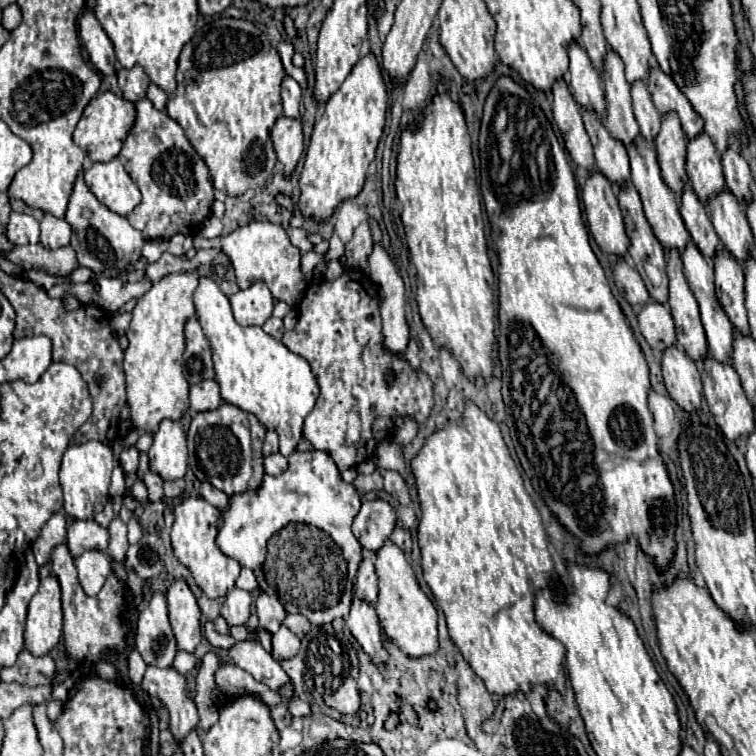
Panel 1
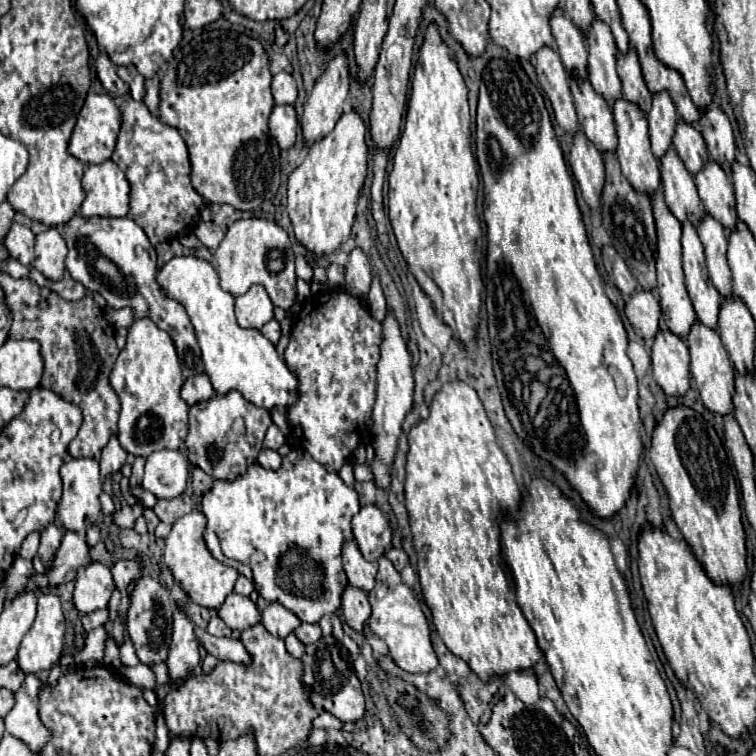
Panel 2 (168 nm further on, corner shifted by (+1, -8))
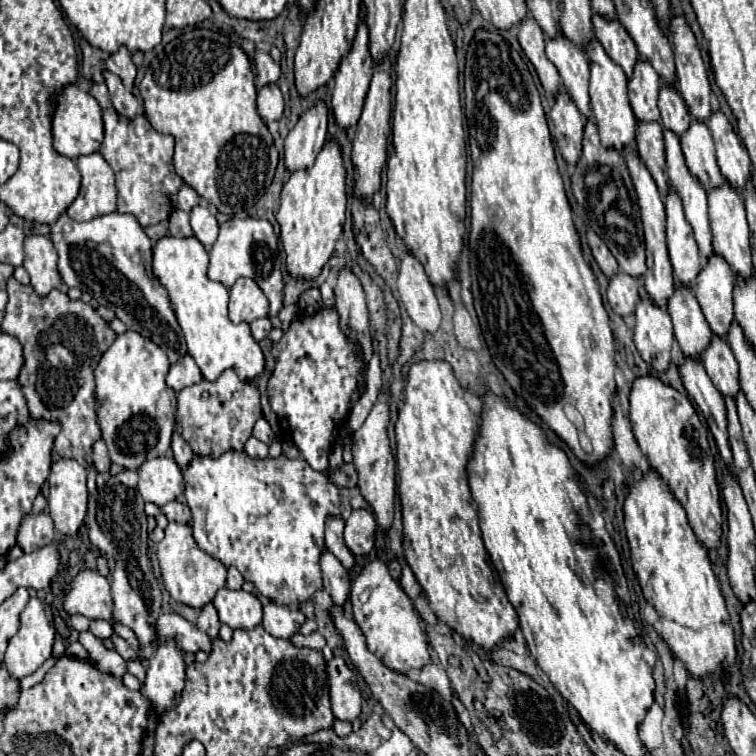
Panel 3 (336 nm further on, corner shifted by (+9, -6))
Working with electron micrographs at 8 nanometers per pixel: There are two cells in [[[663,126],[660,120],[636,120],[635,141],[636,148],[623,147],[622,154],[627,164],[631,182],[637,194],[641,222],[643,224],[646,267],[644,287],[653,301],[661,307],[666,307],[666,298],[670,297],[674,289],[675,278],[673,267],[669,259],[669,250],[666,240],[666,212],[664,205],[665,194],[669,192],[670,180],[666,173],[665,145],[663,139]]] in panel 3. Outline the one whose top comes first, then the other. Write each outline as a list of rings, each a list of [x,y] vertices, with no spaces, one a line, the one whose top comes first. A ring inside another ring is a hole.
[[[636,120],[636,150],[643,163],[647,166],[647,169],[649,169],[649,173],[653,176],[659,194],[661,194],[662,198],[665,198],[665,194],[669,192],[671,186],[666,173],[663,129],[660,120]]]
[[[628,146],[623,147],[623,157],[627,164],[631,182],[635,193],[637,194],[637,204],[639,204],[641,222],[643,224],[645,249],[646,249],[646,267],[644,278],[644,287],[652,297],[653,301],[661,307],[666,307],[666,298],[670,297],[671,290],[674,289],[675,278],[673,276],[673,267],[669,259],[669,250],[666,240],[666,212],[664,198],[659,194],[655,180],[641,157],[639,157],[636,148]]]

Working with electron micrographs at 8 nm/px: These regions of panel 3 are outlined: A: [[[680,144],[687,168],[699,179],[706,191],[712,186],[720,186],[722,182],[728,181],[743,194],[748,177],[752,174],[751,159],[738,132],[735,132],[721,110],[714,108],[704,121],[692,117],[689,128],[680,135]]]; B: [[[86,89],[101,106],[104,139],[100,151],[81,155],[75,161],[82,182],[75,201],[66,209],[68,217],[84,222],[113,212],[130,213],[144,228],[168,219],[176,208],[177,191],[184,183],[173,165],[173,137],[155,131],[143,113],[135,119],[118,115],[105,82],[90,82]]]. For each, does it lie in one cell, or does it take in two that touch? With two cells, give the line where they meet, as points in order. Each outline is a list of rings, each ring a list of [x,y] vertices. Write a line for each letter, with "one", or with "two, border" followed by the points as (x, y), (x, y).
A: two, border (704, 121), (712, 137), (718, 169), (727, 180)
B: two, border (98, 151), (114, 174), (117, 193), (115, 199), (116, 211)

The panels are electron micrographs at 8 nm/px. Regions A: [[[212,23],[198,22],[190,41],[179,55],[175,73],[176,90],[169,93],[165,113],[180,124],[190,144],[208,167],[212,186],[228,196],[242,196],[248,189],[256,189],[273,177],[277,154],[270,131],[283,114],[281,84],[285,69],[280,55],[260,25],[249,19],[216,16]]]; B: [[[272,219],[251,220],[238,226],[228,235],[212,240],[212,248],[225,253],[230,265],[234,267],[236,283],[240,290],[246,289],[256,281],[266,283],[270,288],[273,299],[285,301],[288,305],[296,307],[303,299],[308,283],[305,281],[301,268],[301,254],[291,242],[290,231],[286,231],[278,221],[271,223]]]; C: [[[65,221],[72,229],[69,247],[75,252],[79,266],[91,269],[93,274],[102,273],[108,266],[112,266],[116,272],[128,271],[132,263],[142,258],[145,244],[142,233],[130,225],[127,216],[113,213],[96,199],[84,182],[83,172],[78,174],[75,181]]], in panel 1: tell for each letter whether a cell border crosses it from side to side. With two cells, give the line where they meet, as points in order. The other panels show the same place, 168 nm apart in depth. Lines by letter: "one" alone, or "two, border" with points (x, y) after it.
A: one
B: one
C: one

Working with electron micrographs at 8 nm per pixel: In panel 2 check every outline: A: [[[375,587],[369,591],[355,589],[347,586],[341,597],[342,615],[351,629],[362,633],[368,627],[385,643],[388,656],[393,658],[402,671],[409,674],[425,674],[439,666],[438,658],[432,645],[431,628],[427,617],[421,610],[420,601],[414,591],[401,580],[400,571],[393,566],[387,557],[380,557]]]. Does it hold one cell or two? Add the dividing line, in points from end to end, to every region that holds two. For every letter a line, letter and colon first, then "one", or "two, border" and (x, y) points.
A: two, border (368, 594), (367, 600), (370, 604), (371, 612), (368, 617), (367, 626)

